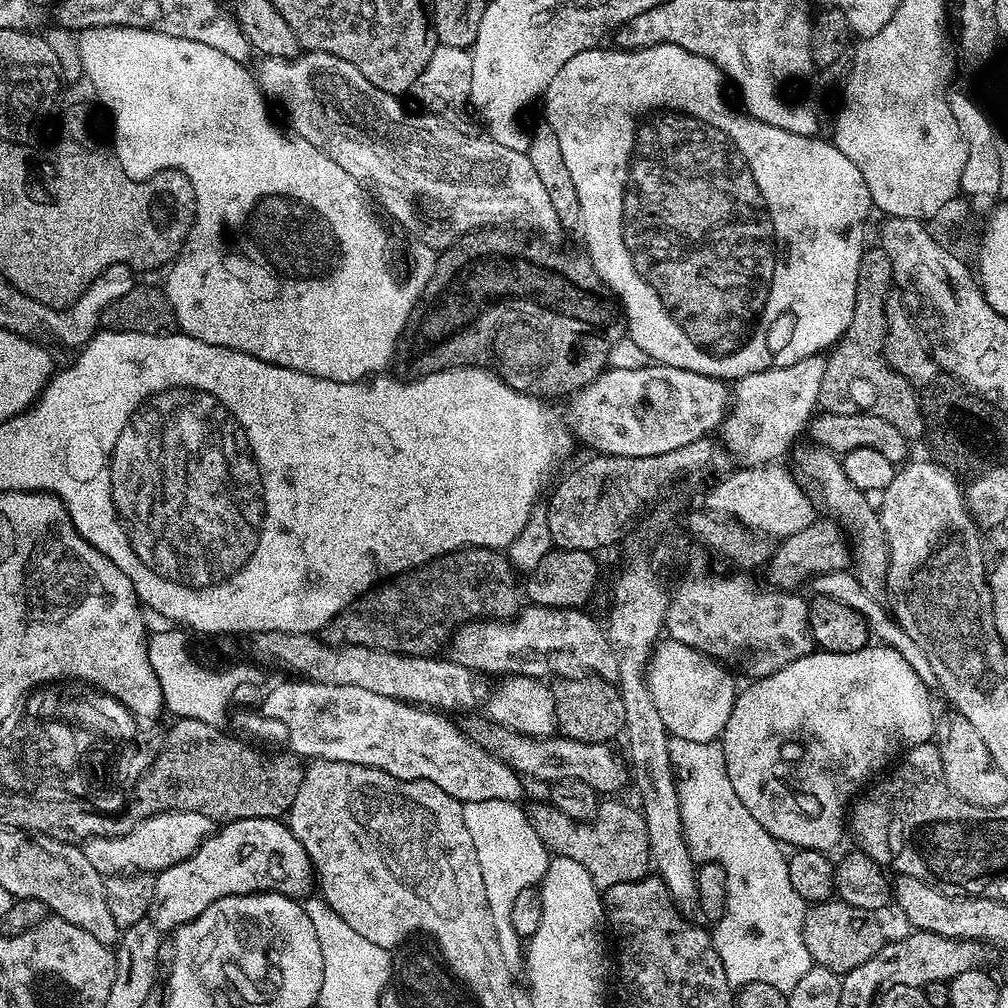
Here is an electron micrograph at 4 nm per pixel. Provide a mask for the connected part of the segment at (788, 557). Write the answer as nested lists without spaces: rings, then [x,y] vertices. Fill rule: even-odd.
[[[817,518],[810,526],[798,530],[798,534],[783,537],[773,547],[766,563],[767,583],[777,590],[796,590],[807,576],[823,576],[826,572],[847,569],[849,564],[850,548],[841,525],[831,518]]]

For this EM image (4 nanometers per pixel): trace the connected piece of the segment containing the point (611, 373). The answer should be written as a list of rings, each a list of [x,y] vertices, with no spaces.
[[[650,362],[638,370],[607,367],[571,400],[571,431],[579,439],[581,436],[593,453],[649,456],[711,437],[728,414],[730,388],[713,376]]]

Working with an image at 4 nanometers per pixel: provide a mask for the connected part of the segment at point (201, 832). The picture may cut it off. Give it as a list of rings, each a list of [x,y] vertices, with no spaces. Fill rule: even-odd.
[[[170,810],[159,812],[134,826],[121,836],[98,838],[91,836],[83,841],[86,862],[94,866],[101,876],[115,876],[118,872],[150,872],[159,874],[170,866],[182,862],[198,850],[198,846],[214,831],[214,821],[206,814],[194,814],[194,810]]]

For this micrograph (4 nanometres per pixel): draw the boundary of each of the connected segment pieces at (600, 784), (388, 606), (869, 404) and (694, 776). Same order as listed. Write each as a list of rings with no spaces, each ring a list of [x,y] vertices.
[[[476,714],[465,715],[468,717],[462,720],[464,733],[497,760],[509,764],[515,772],[520,773],[521,777],[533,776],[536,780],[548,780],[547,782],[581,780],[589,784],[597,794],[616,794],[616,791],[630,780],[630,772],[621,753],[619,756],[608,744],[578,742],[559,734],[527,736],[496,723],[487,715],[472,715]]]
[[[459,548],[458,550],[454,550],[453,552],[447,552],[445,556],[439,556],[437,560],[430,561],[429,564],[423,564],[422,566],[418,566],[417,568],[411,568],[408,572],[401,572],[399,576],[393,576],[391,578],[385,579],[383,582],[376,585],[375,588],[369,588],[367,592],[364,593],[363,596],[359,596],[359,598],[352,603],[350,606],[346,606],[342,611],[339,612],[337,616],[335,616],[329,624],[326,625],[325,628],[322,629],[322,639],[325,644],[329,646],[343,646],[346,644],[367,644],[369,648],[381,648],[384,652],[401,652],[404,656],[426,656],[431,657],[433,654],[439,653],[436,652],[439,650],[440,647],[447,645],[449,643],[450,637],[453,635],[454,629],[459,625],[461,622],[480,622],[483,621],[485,618],[491,618],[493,620],[502,620],[505,621],[509,618],[515,617],[517,613],[520,612],[522,608],[522,592],[521,589],[518,587],[518,580],[516,584],[516,576],[512,573],[512,564],[510,561],[507,560],[505,553],[503,551],[497,550],[495,548]]]
[[[879,246],[865,247],[858,266],[858,286],[854,294],[854,318],[844,335],[827,353],[826,368],[822,374],[819,407],[834,414],[874,414],[894,422],[910,442],[919,441],[924,434],[924,419],[917,389],[912,389],[909,377],[898,374],[884,357],[886,337],[889,335],[888,291],[893,291],[890,258]]]
[[[674,736],[669,739],[668,746],[672,771],[676,774],[682,822],[696,822],[696,828],[708,828],[708,844],[722,844],[722,862],[732,860],[730,874],[736,876],[736,888],[738,884],[748,886],[748,900],[744,898],[744,902],[738,898],[738,894],[728,894],[726,904],[740,904],[740,908],[725,906],[724,915],[715,921],[711,929],[712,944],[718,950],[718,958],[722,958],[726,978],[736,990],[745,988],[750,982],[770,982],[770,986],[786,994],[798,986],[802,974],[806,974],[814,965],[810,950],[806,950],[806,942],[802,938],[806,901],[790,883],[785,849],[760,825],[758,818],[754,818],[754,814],[742,806],[742,798],[734,794],[734,785],[730,783],[730,774],[726,770],[724,750],[717,741],[692,742],[690,738]]]

